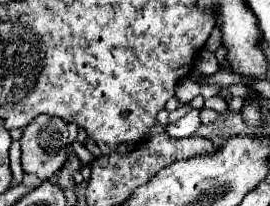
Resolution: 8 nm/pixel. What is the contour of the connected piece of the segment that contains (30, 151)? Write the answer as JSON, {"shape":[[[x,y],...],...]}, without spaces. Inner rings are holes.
{"shape":[[[39,115],[23,129],[19,143],[23,171],[45,181],[67,161],[67,123],[57,117]]]}

